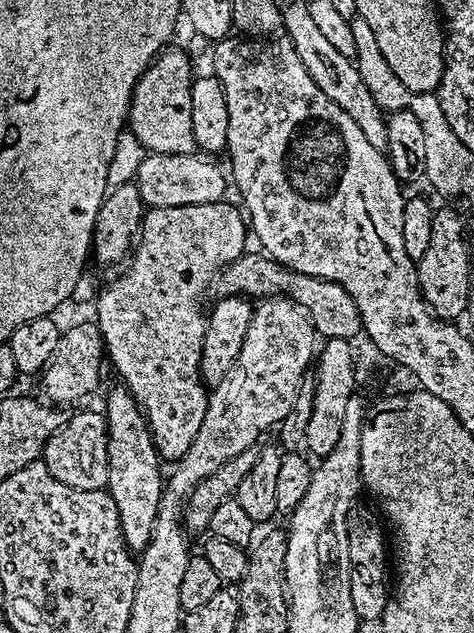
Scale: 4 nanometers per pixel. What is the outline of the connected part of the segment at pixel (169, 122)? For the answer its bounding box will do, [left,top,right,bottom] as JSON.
[127,47,197,154]

